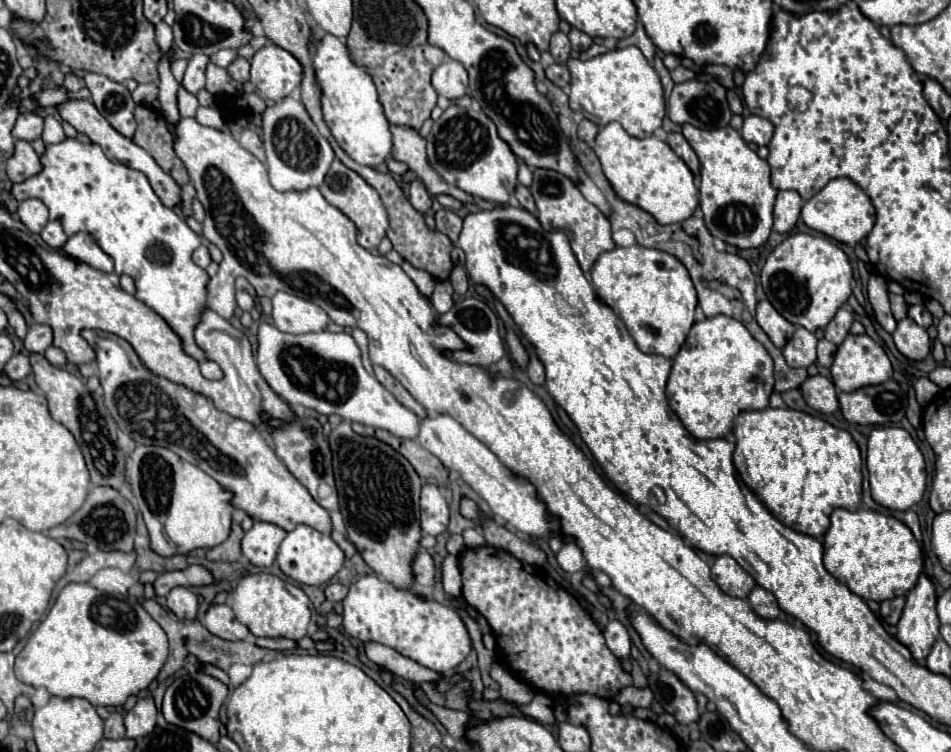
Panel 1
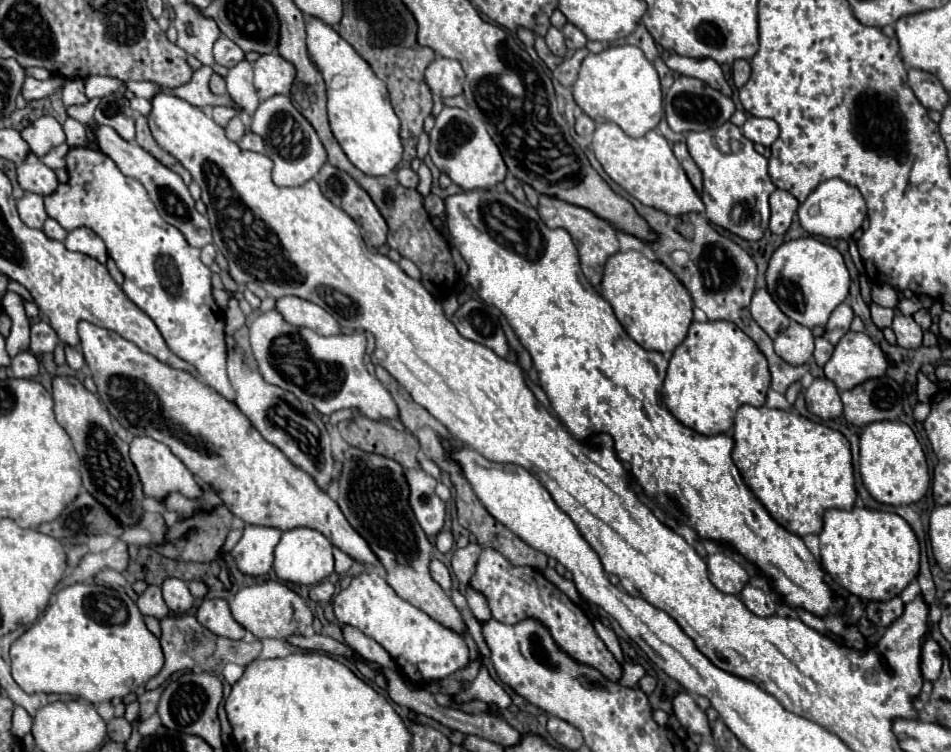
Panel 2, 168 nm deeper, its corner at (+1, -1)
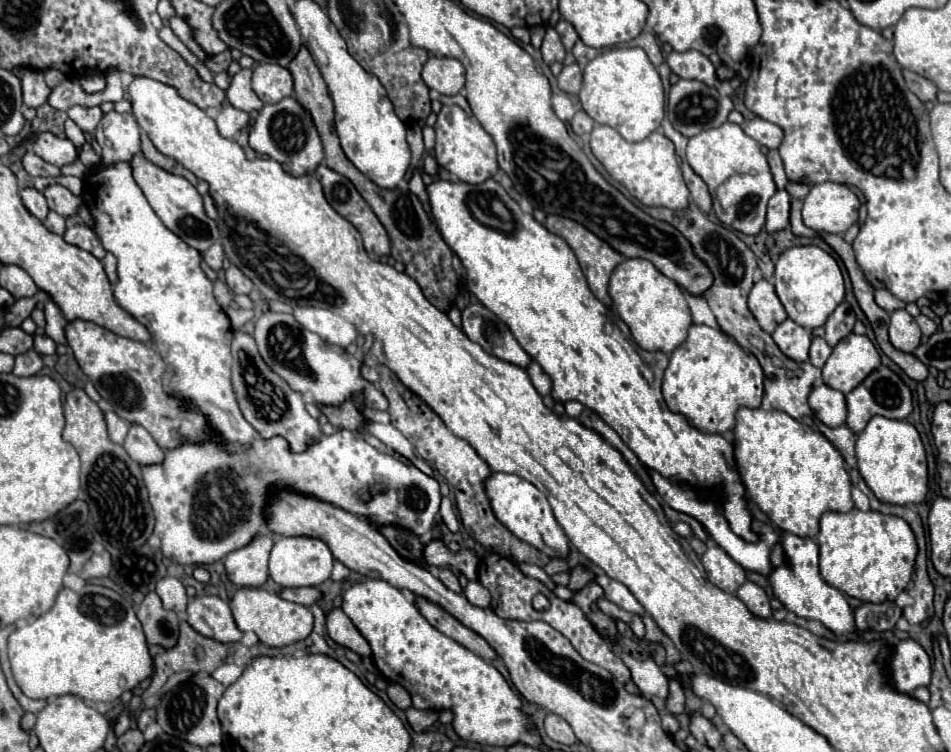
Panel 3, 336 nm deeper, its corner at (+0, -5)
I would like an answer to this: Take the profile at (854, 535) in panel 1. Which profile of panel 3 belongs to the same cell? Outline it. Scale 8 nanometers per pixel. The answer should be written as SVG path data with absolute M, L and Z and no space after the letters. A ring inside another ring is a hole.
M852 509L848 513L824 513L820 517L820 533L818 533L818 547L820 547L820 575L824 581L842 593L848 593L854 599L868 601L868 603L884 603L894 601L910 583L914 573L914 559L916 559L916 541L912 529L904 519L894 515L882 515L878 511L860 511Z

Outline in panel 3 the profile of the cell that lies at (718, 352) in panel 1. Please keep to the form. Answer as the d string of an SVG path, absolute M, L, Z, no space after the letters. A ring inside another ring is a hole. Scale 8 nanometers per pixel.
M692 325L688 339L672 353L664 371L662 393L670 411L682 413L690 423L708 433L732 429L738 407L760 407L764 395L764 373L758 359L736 345L734 339L708 325Z

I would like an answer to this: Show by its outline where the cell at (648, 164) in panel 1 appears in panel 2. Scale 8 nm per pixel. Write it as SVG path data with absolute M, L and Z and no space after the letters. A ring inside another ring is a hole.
M603 123L593 133L593 153L603 165L605 173L621 185L629 195L639 199L643 205L663 211L667 215L703 213L705 205L691 181L687 179L681 163L675 159L671 145L659 131L649 131L645 137L633 139L623 133L615 123Z

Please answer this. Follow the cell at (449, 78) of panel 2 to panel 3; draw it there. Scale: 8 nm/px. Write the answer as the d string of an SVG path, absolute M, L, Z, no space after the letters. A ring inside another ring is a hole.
M428 57L422 79L430 89L440 91L442 95L456 95L464 87L464 67L452 57Z

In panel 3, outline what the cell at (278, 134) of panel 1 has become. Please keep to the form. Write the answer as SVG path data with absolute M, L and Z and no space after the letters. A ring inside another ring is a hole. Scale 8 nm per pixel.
M286 97L280 103L264 105L260 109L254 127L250 131L250 147L256 153L264 153L276 159L284 167L284 171L292 175L306 175L324 161L322 141L312 123L312 117L294 97Z

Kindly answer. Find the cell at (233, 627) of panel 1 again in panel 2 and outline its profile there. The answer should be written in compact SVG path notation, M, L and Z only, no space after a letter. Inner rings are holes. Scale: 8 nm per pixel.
M203 599L197 609L197 619L215 635L227 639L243 639L245 635L245 629L231 617L229 605L223 599Z

